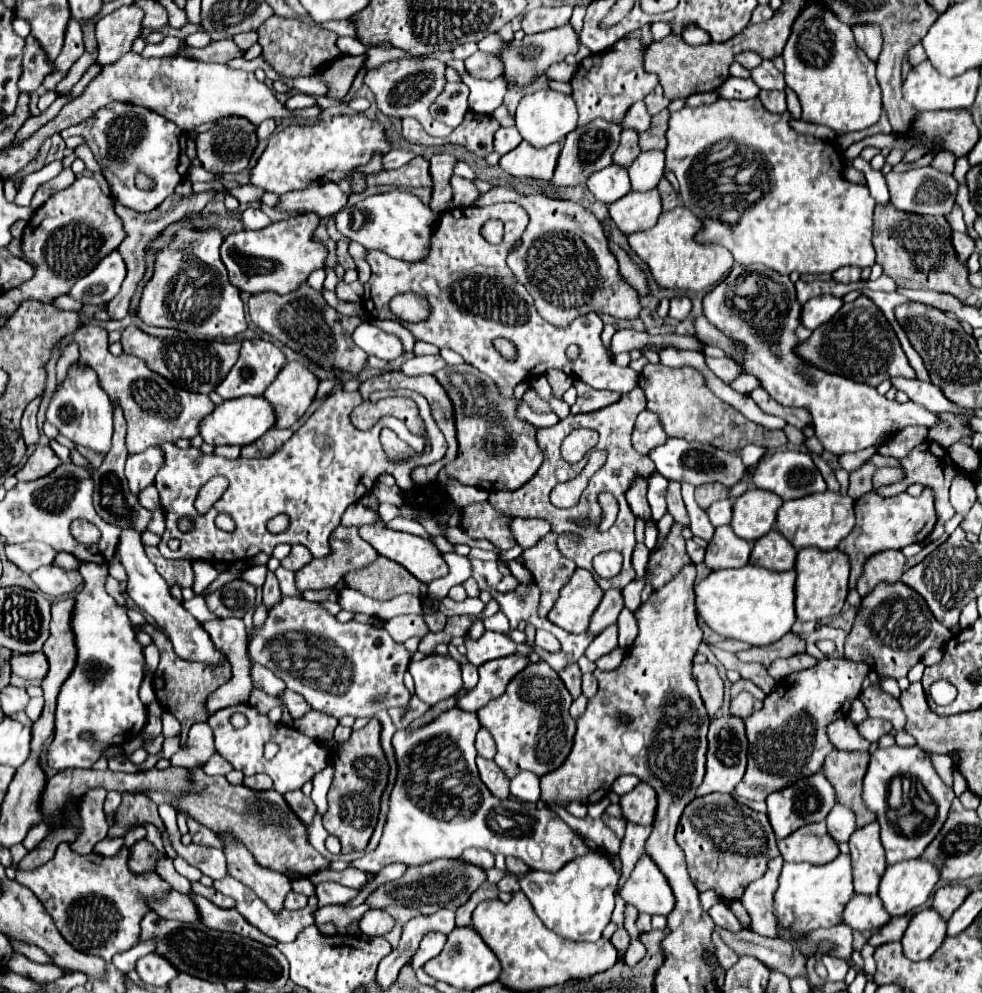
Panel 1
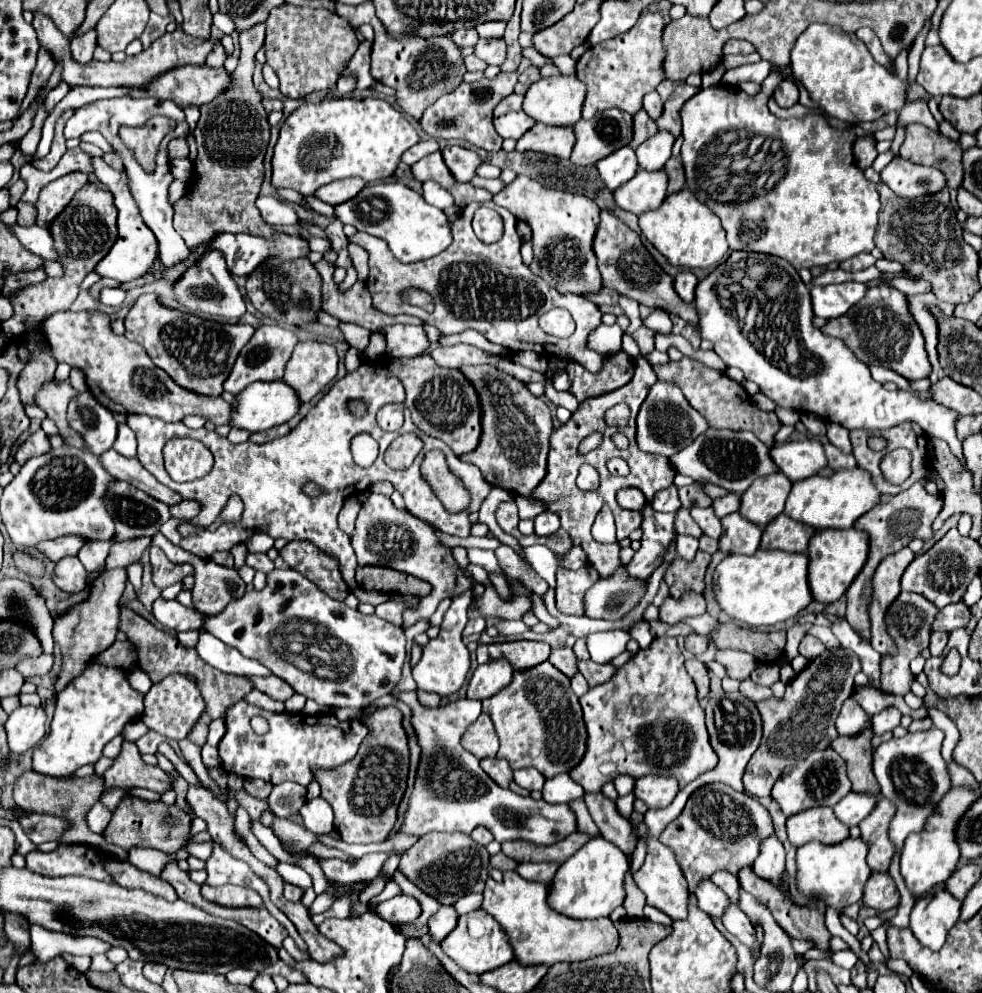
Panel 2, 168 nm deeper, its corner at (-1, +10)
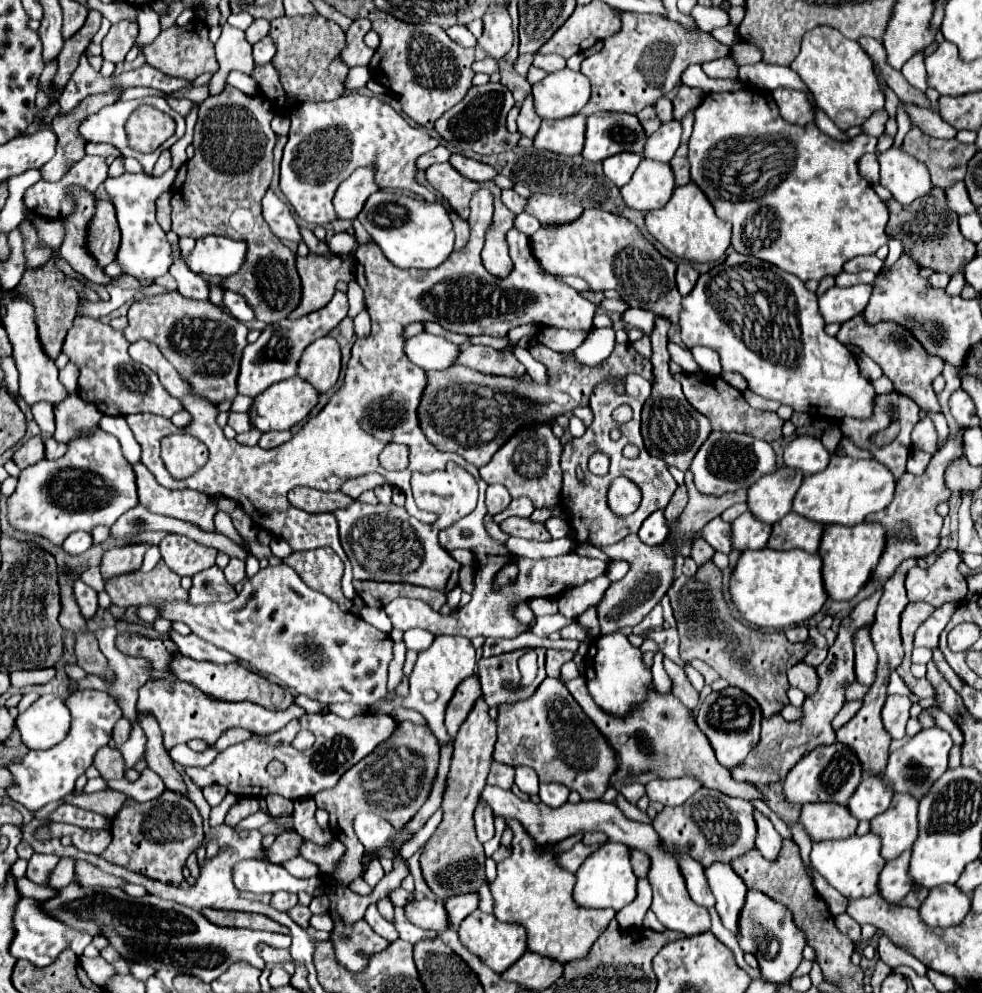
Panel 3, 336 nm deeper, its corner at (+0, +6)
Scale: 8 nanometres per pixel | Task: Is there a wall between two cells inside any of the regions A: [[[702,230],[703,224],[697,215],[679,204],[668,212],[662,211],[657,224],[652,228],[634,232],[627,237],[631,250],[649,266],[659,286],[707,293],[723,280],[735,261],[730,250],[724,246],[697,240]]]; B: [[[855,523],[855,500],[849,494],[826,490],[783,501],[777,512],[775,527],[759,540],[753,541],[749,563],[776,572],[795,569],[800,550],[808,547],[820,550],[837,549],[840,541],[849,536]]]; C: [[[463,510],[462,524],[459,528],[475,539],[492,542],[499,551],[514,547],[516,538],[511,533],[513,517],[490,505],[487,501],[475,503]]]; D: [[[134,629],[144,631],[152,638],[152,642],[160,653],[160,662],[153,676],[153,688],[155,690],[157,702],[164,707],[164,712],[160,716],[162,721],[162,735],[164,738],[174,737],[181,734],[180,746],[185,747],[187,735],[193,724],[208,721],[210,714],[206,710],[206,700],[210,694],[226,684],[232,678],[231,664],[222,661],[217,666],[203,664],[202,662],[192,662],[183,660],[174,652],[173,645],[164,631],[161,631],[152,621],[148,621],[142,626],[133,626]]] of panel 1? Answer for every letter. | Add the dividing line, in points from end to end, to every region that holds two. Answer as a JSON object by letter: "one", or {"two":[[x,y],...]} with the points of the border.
{"A":"one","B":{"two":[[774,528],[787,539],[799,550]]},"C":"one","D":{"two":[[165,710],[169,711],[176,718],[180,724],[181,733]]}}

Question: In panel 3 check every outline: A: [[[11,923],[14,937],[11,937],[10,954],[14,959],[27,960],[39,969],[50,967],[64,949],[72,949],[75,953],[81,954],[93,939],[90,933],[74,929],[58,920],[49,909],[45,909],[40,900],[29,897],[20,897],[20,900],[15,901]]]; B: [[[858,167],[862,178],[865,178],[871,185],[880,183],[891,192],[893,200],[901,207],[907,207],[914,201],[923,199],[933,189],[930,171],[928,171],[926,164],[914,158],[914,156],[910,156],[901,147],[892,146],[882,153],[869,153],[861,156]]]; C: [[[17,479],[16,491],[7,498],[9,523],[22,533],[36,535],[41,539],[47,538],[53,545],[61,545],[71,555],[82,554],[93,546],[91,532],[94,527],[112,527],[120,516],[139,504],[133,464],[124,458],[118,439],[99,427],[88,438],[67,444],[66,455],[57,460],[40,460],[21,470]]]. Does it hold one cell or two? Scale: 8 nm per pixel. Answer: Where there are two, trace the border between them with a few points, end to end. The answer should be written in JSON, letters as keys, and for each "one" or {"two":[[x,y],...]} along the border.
{"A":"one","B":{"two":[[877,153],[878,168],[879,182]]},"C":{"two":[[90,533],[82,530],[72,531],[63,540],[61,545]]}}

